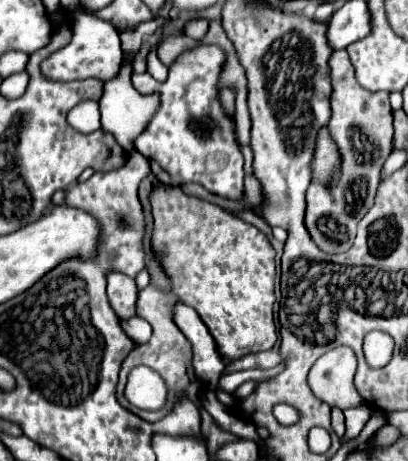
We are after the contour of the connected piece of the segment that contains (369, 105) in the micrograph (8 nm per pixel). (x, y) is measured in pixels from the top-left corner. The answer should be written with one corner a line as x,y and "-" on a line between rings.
344,49
334,51
332,57
328,59
328,65
330,65
330,79
332,79
330,133
342,153
344,169
338,185
328,189
328,193
306,193
306,227
312,241
322,251
342,253
352,247
358,221
374,205
372,199
376,197
380,169
390,155
392,117
390,117
390,99
388,99
390,93
368,93
368,89
360,87
354,77
354,67

